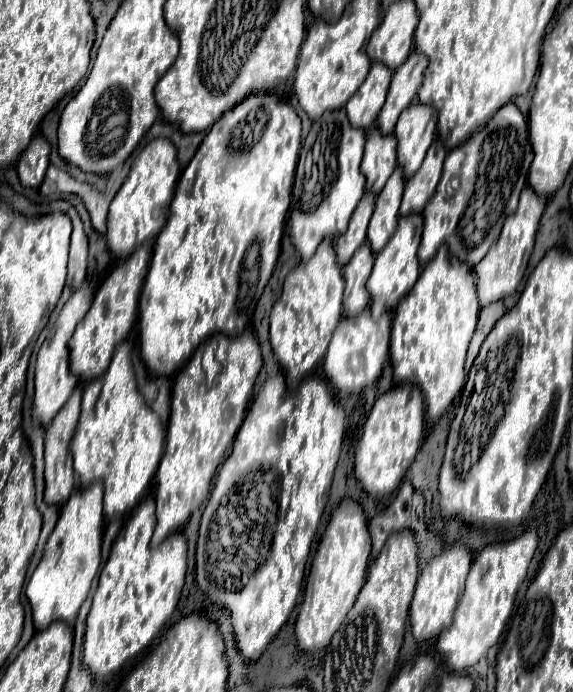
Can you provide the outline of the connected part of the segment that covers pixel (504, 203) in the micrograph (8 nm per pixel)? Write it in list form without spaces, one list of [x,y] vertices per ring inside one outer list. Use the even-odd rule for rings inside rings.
[[[511,101],[505,103],[485,127],[453,149],[447,159],[457,159],[459,163],[455,171],[459,177],[459,189],[453,195],[447,195],[443,181],[441,187],[437,185],[437,191],[423,211],[425,227],[419,259],[421,263],[427,263],[441,245],[447,245],[453,255],[475,267],[497,241],[505,217],[517,209],[519,193],[527,185],[533,151],[525,115]]]

